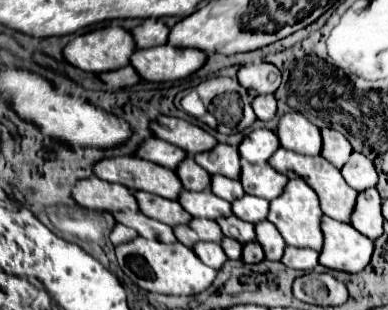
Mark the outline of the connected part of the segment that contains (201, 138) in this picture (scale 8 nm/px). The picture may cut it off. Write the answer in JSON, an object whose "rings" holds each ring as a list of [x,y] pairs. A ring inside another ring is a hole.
{"rings":[[[159,117],[153,127],[155,137],[165,139],[177,147],[183,147],[189,155],[211,151],[217,145],[217,139],[205,129],[175,117]]]}

